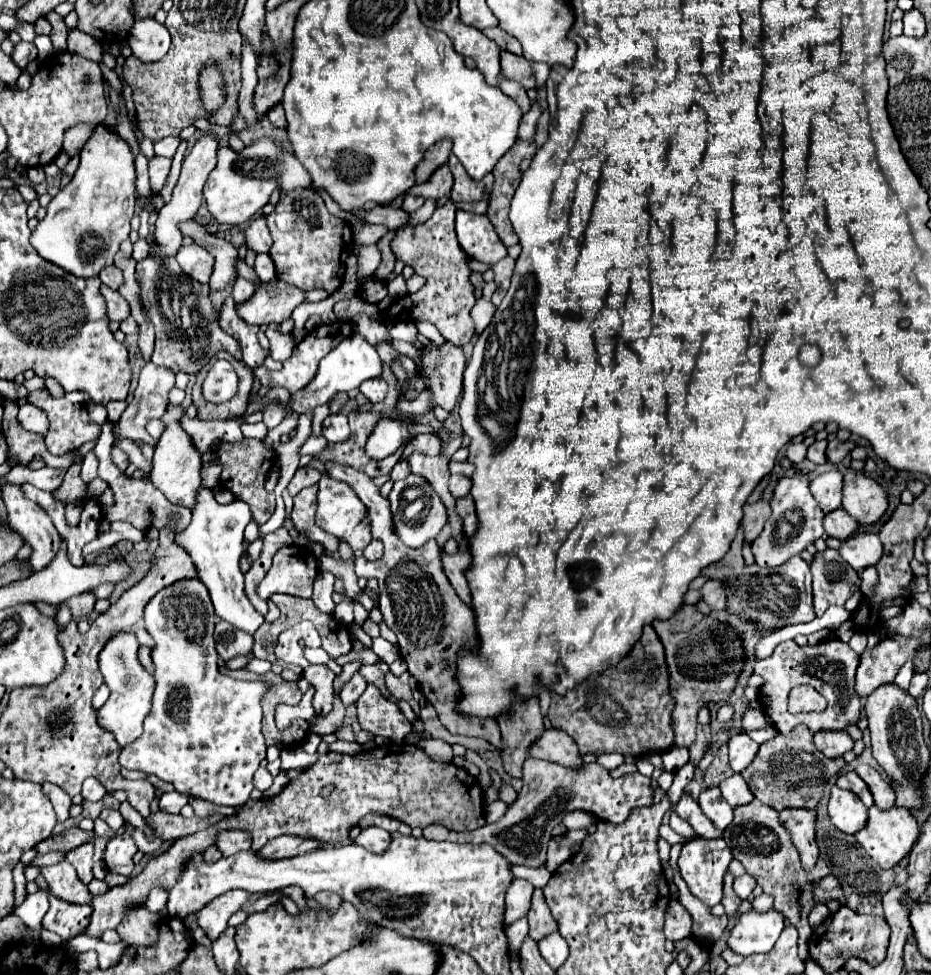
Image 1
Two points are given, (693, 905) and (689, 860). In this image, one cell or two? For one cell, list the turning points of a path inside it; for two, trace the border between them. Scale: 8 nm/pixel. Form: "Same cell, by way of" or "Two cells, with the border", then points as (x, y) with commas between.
Two cells, with the border (681, 844), (682, 851), (680, 851), (678, 859), (680, 875), (686, 882), (686, 885), (688, 885), (690, 893), (702, 901), (704, 905), (711, 908)

